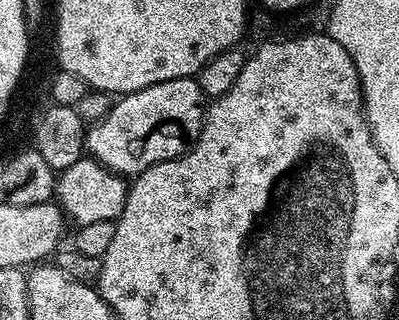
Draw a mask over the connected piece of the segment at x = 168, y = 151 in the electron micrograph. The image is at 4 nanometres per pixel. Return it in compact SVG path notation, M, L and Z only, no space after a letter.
M193 77L163 81L159 85L139 89L130 95L120 96L114 102L110 112L88 128L85 137L86 152L117 175L136 177L151 165L168 159L178 159L180 155L184 155L201 136L201 129L205 126L206 110L207 97L201 91L201 86L197 83L196 78Z

